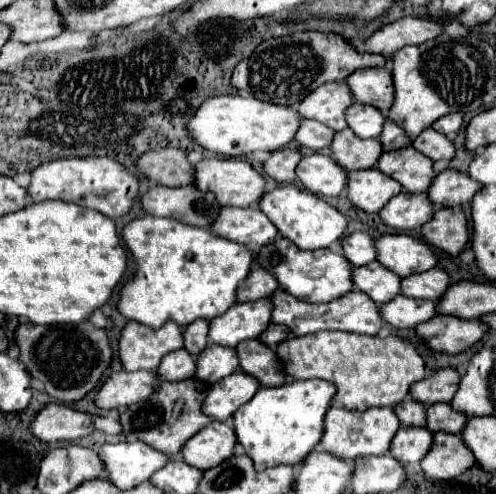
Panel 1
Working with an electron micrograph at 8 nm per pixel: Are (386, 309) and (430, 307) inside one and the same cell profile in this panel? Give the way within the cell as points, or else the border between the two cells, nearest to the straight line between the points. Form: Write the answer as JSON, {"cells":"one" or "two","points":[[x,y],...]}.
{"cells":"one","points":[[418,315]]}

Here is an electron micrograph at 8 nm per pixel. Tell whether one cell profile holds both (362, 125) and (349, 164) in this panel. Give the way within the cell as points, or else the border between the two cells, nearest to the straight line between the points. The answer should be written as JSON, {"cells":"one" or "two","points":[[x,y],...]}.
{"cells":"two","points":[[348,127],[350,127],[354,131],[354,134],[356,134],[356,136],[359,136],[360,138],[379,138]]}

